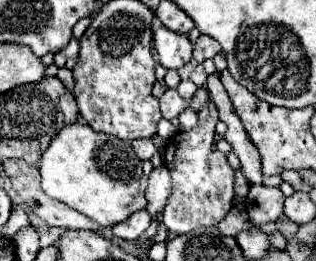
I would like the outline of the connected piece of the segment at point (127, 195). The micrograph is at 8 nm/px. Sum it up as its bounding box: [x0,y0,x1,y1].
[39,123,147,227]

